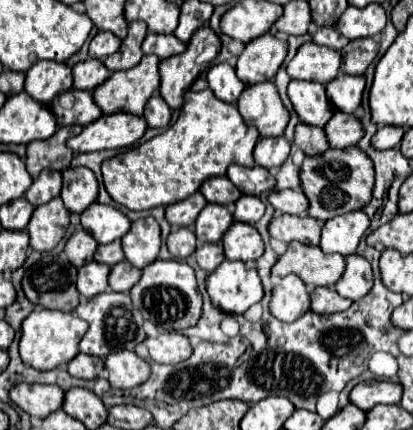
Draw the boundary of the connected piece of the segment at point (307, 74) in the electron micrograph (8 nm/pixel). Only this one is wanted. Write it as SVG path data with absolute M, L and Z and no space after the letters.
M315 42L303 44L303 48L297 50L295 58L287 64L287 74L295 80L311 80L327 84L339 74L341 66L341 54L319 46Z

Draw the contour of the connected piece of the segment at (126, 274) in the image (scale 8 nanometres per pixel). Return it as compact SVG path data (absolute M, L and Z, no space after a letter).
M127 260L115 264L109 274L109 288L115 292L129 292L139 282L141 270L131 266Z

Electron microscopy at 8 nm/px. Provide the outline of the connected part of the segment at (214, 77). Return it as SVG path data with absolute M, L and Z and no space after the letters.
M227 62L211 66L207 72L207 82L213 94L229 104L237 104L237 98L245 88L245 84L237 78L235 68L231 68Z

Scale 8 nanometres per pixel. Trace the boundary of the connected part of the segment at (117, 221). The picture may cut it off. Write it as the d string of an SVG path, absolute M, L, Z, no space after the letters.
M95 202L81 214L81 226L99 244L107 244L107 242L113 242L113 240L119 240L121 236L125 236L129 232L131 222L117 208Z

